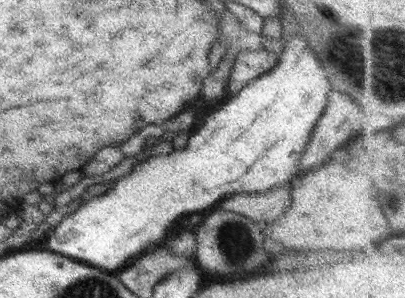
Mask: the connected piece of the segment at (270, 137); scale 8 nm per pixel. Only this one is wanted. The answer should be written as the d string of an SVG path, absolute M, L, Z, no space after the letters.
M293 35L283 41L278 66L271 72L249 80L239 94L225 98L214 107L203 126L189 136L184 147L167 155L153 156L136 163L129 175L120 178L108 192L81 204L45 238L47 248L55 254L83 262L84 265L117 274L129 266L129 260L137 258L153 245L165 242L169 226L180 218L198 211L210 211L224 199L237 193L265 192L291 182L299 175L300 160L311 142L316 124L327 107L330 90L323 63L311 50L305 38Z

